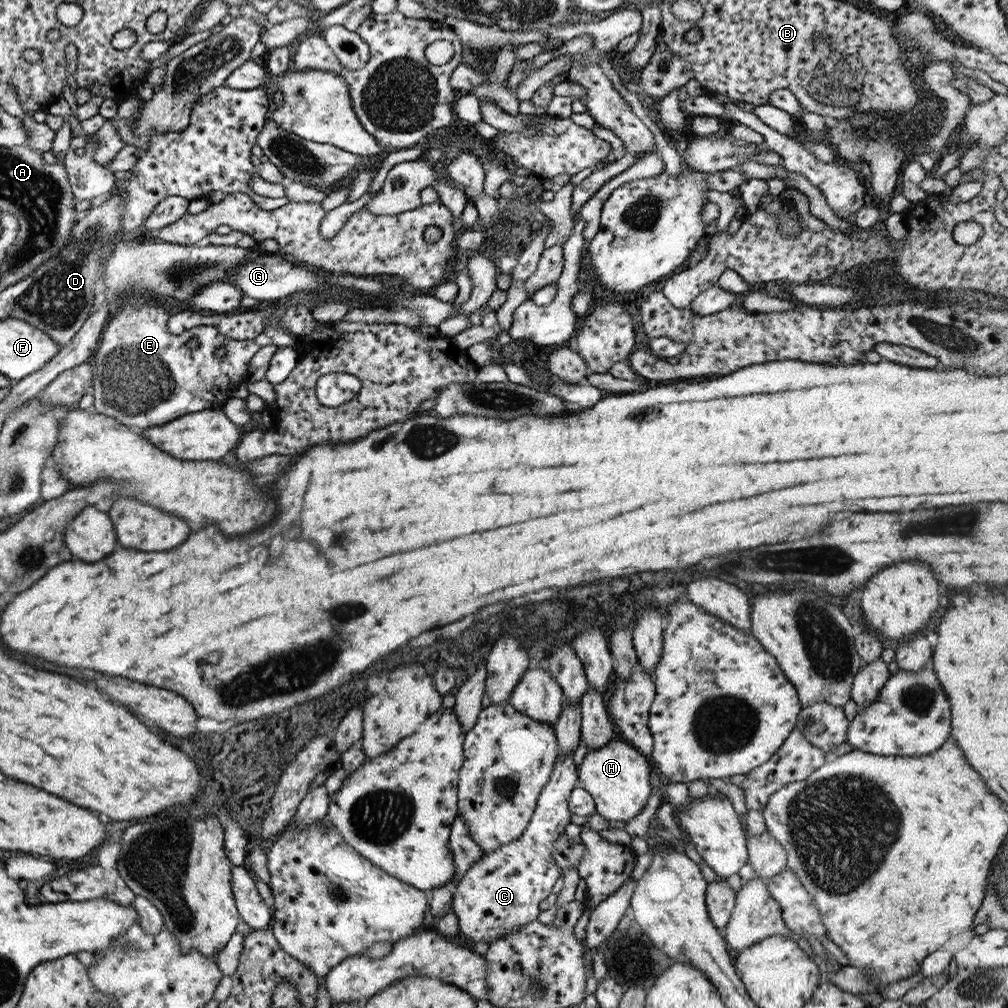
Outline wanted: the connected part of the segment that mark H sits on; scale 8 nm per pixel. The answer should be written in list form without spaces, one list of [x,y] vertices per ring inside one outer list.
[[[619,735],[598,749],[589,749],[576,768],[578,784],[593,798],[595,812],[608,822],[617,821],[624,825],[643,808],[651,792],[651,769],[649,757],[642,755]]]

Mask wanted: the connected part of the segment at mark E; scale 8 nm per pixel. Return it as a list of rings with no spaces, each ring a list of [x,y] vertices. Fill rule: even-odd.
[[[131,297],[128,300],[124,300],[123,304],[121,304],[119,308],[117,308],[115,311],[112,311],[111,316],[109,316],[109,319],[106,321],[106,324],[101,331],[99,343],[97,343],[97,346],[94,348],[92,356],[89,360],[89,362],[91,362],[90,365],[93,367],[93,376],[90,378],[91,386],[89,388],[89,391],[91,391],[93,397],[93,404],[90,406],[90,410],[92,412],[95,414],[104,414],[105,416],[114,418],[118,424],[122,424],[123,426],[133,428],[134,430],[141,430],[150,426],[165,424],[165,422],[169,422],[174,418],[179,418],[183,414],[199,412],[200,410],[207,409],[219,409],[219,407],[223,406],[223,404],[225,404],[225,402],[231,398],[236,386],[241,382],[245,382],[247,378],[247,368],[249,368],[249,359],[261,347],[267,345],[273,345],[276,347],[294,347],[296,344],[296,337],[294,335],[292,335],[289,331],[284,331],[278,327],[279,318],[277,317],[271,318],[269,325],[266,326],[253,339],[232,339],[231,337],[226,337],[225,335],[218,333],[218,330],[214,329],[214,326],[209,325],[195,326],[193,328],[184,330],[182,333],[173,334],[170,333],[166,327],[167,319],[169,317],[169,312],[167,312],[167,310],[161,306],[161,303],[159,304],[159,302],[157,302],[157,299],[142,300],[141,297]],[[193,336],[198,338],[199,343],[195,349],[190,350],[186,348],[185,342],[187,342],[187,340]],[[221,347],[224,348],[227,355],[225,355],[225,357],[219,361],[219,359],[215,359],[215,357],[213,357],[213,353],[217,348]]]

